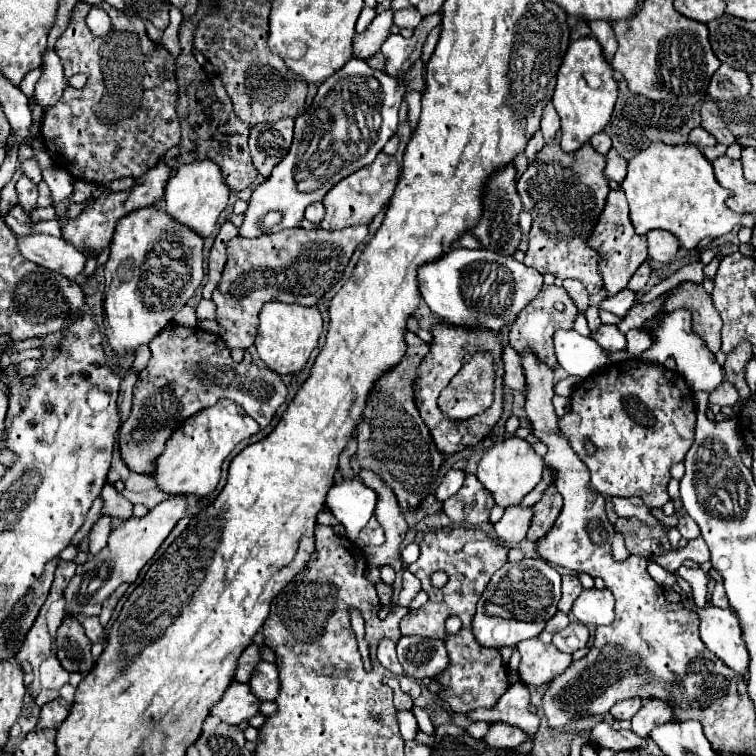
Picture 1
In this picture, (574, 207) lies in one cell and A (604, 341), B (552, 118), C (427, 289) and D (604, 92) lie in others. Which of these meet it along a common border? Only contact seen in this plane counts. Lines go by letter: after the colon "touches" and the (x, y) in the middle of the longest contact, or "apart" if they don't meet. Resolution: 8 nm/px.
A: apart
B: touches (553, 138)
C: touches (532, 267)
D: touches (570, 151)

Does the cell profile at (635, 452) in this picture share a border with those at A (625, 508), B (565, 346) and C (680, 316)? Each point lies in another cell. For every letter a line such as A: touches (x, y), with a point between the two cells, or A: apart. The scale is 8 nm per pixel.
A: touches (633, 496)
B: touches (597, 372)
C: touches (684, 379)

